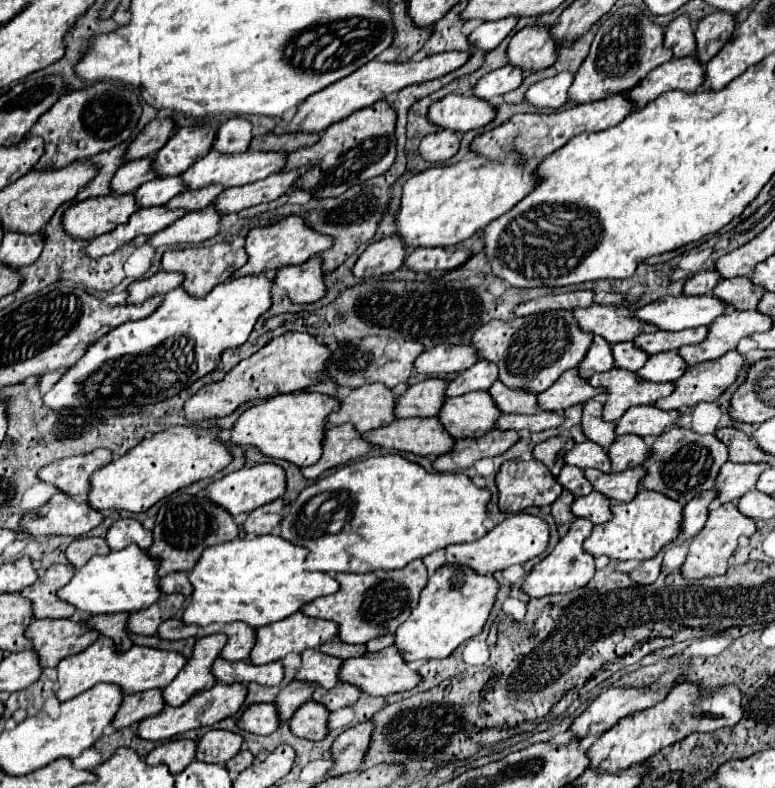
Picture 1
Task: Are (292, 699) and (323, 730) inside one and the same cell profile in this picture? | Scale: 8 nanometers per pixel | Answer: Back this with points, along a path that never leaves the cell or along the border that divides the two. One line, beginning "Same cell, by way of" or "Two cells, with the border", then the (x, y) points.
Two cells, with the border (288, 722), (291, 720), (291, 717), (294, 716), (294, 714), (298, 711), (298, 708), (301, 708), (303, 703), (306, 703), (308, 700), (311, 699)

